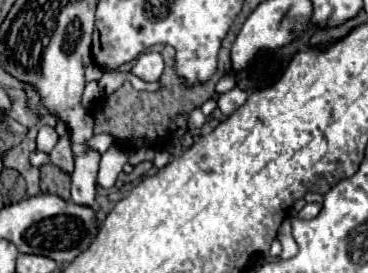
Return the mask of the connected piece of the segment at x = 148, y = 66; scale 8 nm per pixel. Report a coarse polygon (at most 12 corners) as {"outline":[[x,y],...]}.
{"outline":[[158,52],[140,54],[132,72],[160,80],[164,60]]}

